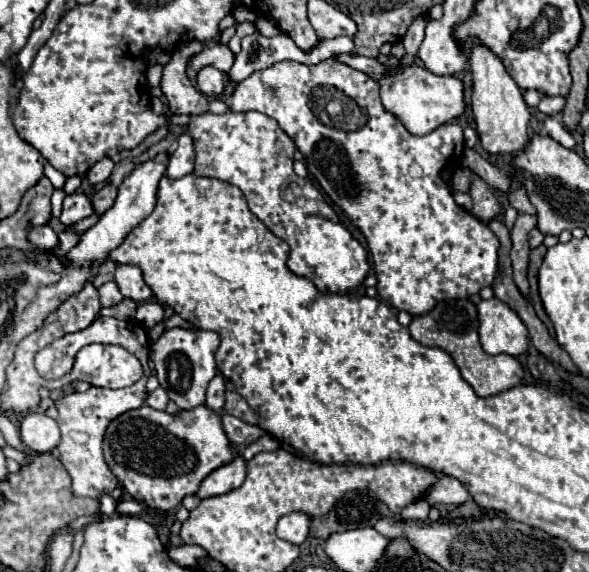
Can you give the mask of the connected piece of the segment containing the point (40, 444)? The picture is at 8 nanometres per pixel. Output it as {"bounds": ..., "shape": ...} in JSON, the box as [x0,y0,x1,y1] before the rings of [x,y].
{"bounds":[21,412,61,452],"shape":[[[29,412],[23,420],[21,420],[21,440],[23,444],[33,450],[33,452],[51,452],[53,448],[57,448],[61,434],[59,434],[59,426],[53,418],[41,414],[41,412]]]}

